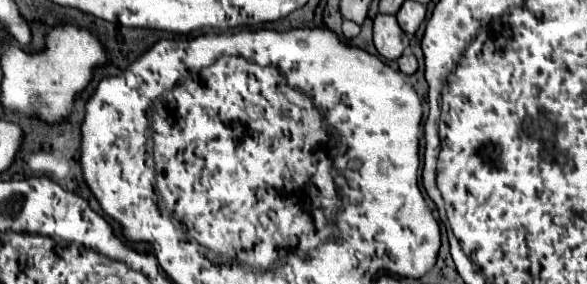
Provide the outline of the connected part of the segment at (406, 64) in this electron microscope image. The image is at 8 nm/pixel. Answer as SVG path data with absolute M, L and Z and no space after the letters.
M406 51L406 53L398 59L398 67L400 67L400 71L402 71L404 75L412 75L412 73L418 69L418 61L416 61L416 57L414 57L410 51Z

